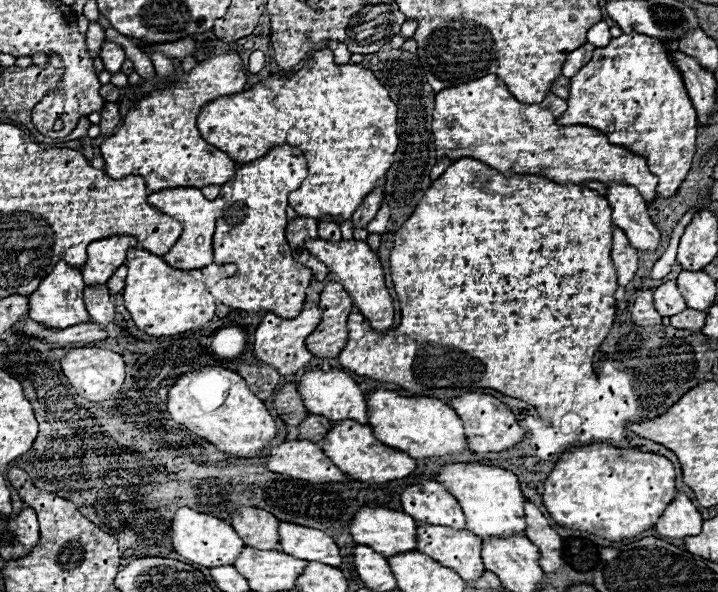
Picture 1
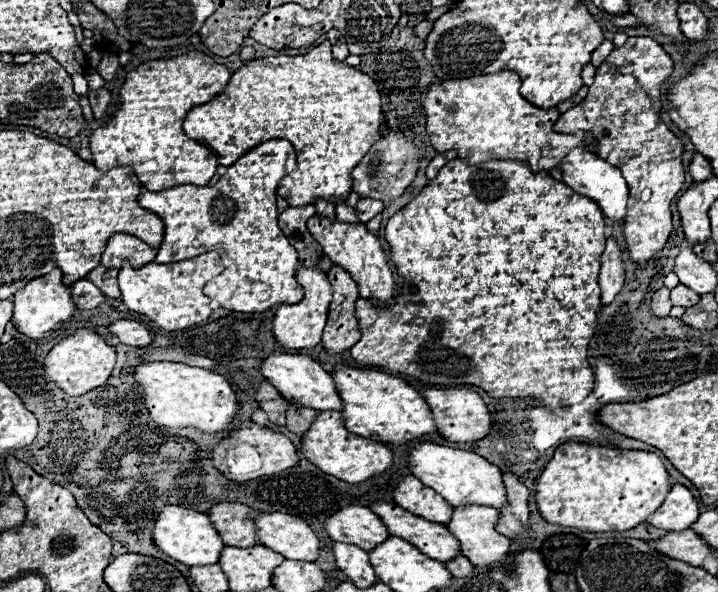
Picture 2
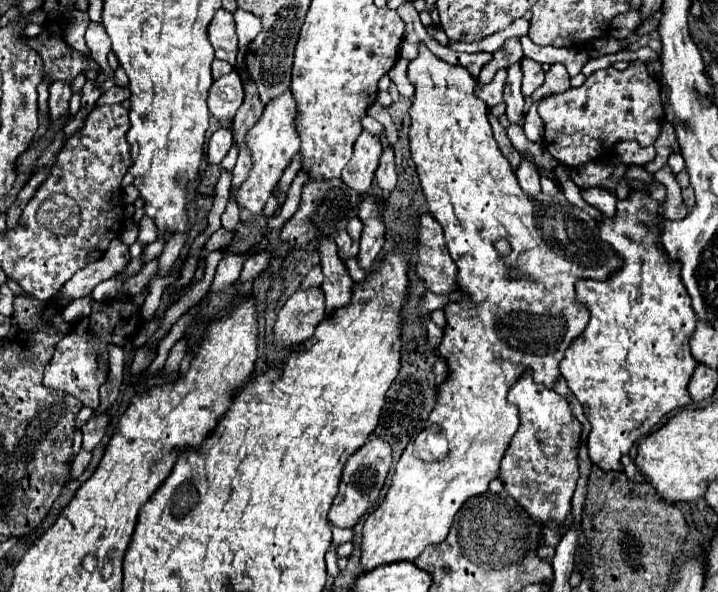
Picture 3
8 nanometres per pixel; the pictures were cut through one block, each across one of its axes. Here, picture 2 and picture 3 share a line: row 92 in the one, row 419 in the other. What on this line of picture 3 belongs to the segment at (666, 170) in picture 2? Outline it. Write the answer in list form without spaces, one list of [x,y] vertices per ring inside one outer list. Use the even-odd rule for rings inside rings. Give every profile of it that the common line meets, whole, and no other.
[[[660,182],[648,186],[650,194],[630,190],[630,196],[618,202],[616,216],[604,218],[598,224],[602,240],[612,244],[612,248],[622,256],[624,264],[612,278],[604,282],[580,280],[576,284],[578,300],[590,310],[590,322],[566,350],[566,356],[560,362],[560,372],[566,378],[568,388],[586,410],[586,418],[592,426],[588,436],[588,456],[592,464],[606,472],[622,470],[620,458],[628,454],[634,442],[642,436],[640,428],[648,418],[662,418],[674,408],[692,404],[688,382],[694,368],[698,366],[688,346],[688,338],[694,332],[698,318],[694,316],[691,298],[686,296],[686,288],[682,288],[682,280],[678,280],[678,264],[674,264],[674,260],[670,260],[662,252],[662,244],[658,240],[656,222],[662,218],[656,214],[656,210],[666,198],[666,188]]]

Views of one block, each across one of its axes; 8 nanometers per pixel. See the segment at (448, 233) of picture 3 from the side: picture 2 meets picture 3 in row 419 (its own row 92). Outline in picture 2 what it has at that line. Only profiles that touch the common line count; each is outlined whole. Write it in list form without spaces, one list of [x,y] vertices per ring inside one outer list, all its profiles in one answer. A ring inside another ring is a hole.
[[[506,70],[470,80],[444,80],[428,92],[424,100],[426,132],[436,152],[456,150],[458,158],[468,164],[486,160],[518,160],[526,162],[534,172],[558,168],[564,156],[574,150],[594,152],[594,138],[590,132],[560,134],[552,126],[560,112],[556,108],[536,108],[520,96],[520,76]]]

